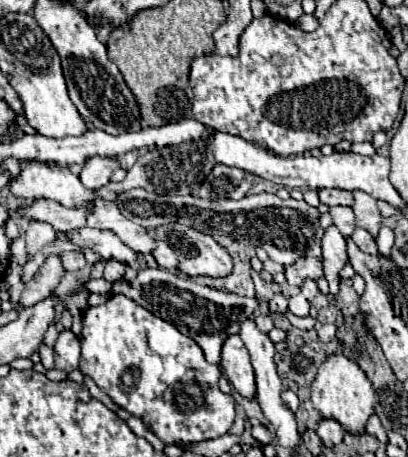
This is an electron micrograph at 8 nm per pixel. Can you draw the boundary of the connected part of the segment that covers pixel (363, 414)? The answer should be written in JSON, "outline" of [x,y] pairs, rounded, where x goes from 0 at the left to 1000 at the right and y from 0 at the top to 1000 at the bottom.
{"outline":[[[809,779],[775,818],[775,832],[760,845],[765,858],[765,884],[770,893],[809,919],[824,919],[828,928],[838,928],[838,937],[853,950],[868,954],[887,954],[897,945],[897,928],[902,915],[917,906],[917,884],[922,884],[922,867],[912,853],[912,840],[902,836],[897,818],[877,805],[873,792],[843,783],[843,779]]]}

